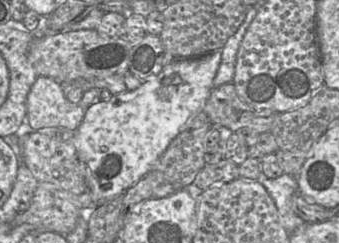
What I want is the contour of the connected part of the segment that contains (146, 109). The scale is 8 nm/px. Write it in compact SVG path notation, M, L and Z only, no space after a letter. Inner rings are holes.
M221 50L199 58L175 59L156 77L137 89L112 95L107 101L91 104L75 132L75 145L88 191L96 204L125 193L156 165L171 141L184 131L203 108L213 90L213 81L221 62Z

